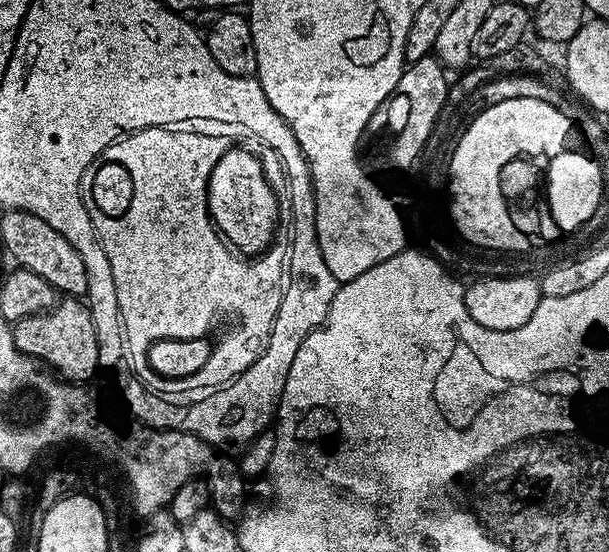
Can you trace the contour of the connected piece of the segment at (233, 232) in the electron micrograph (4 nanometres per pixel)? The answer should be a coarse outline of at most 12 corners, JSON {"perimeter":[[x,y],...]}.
{"perimeter":[[237,145],[208,175],[211,226],[241,256],[272,246],[279,205]]}

